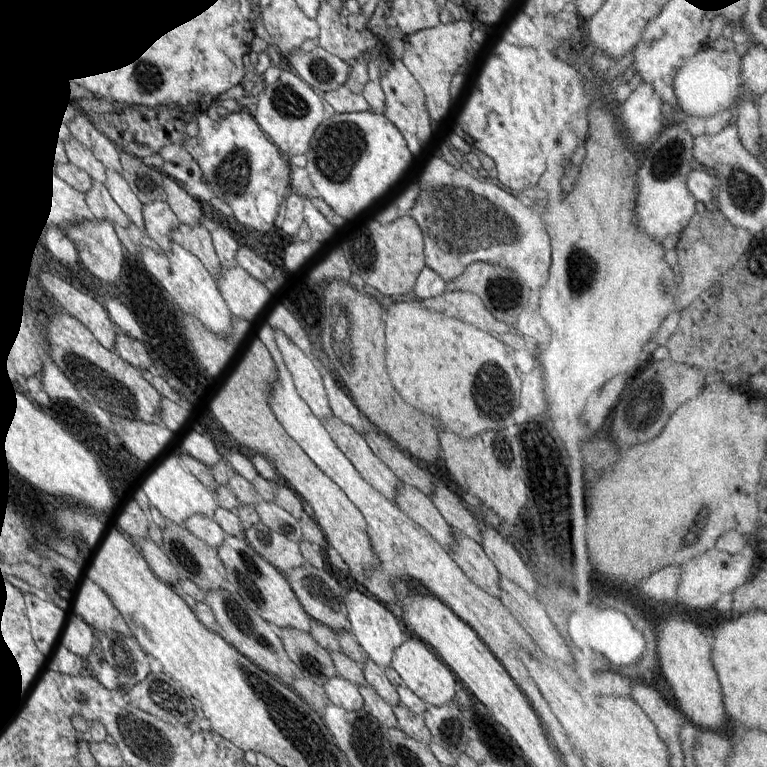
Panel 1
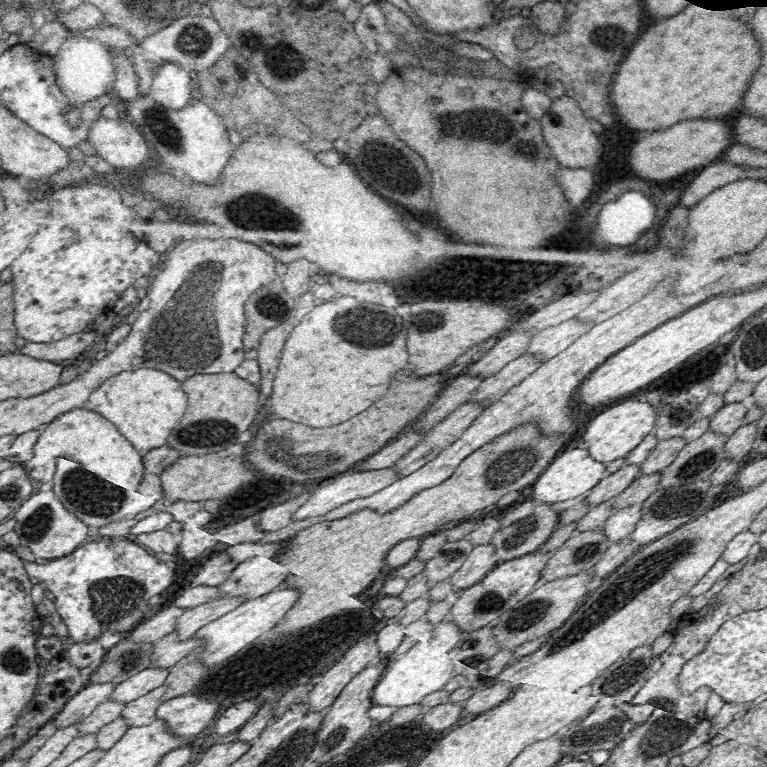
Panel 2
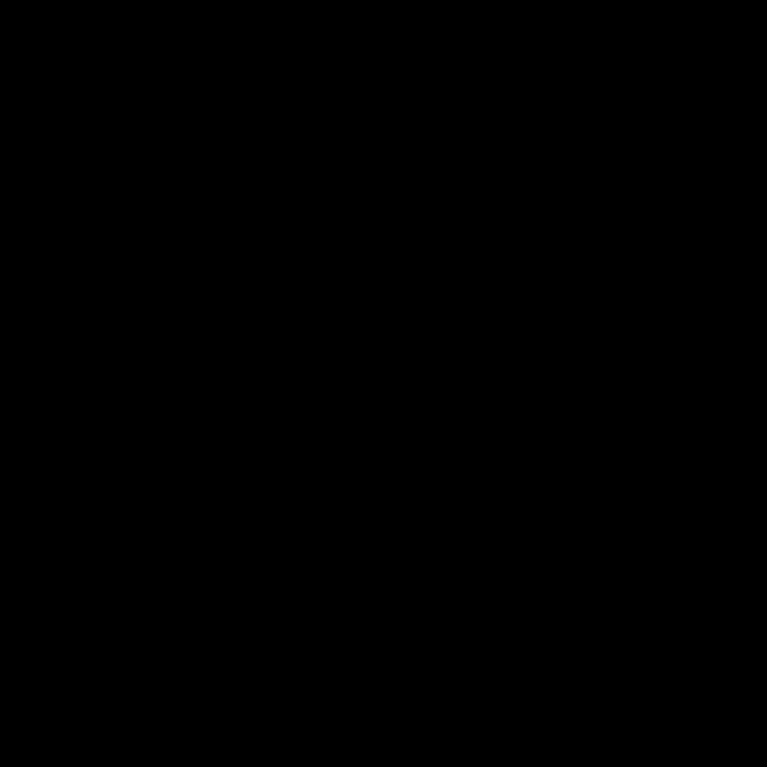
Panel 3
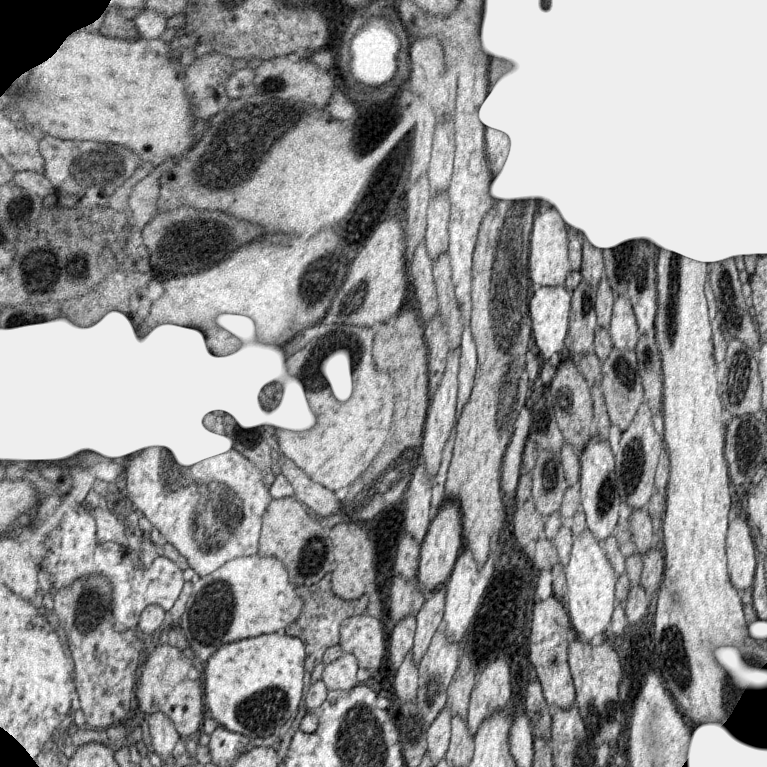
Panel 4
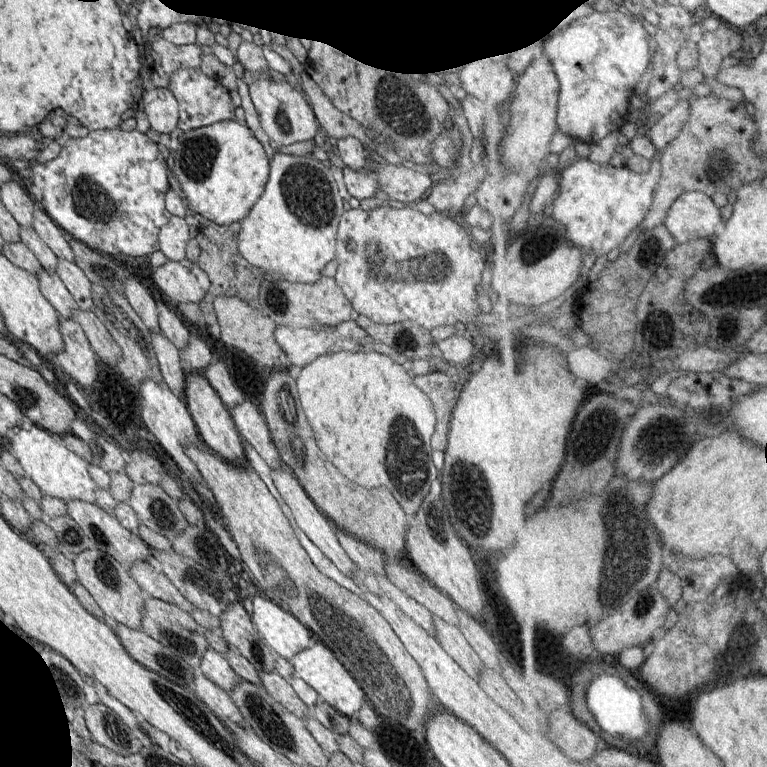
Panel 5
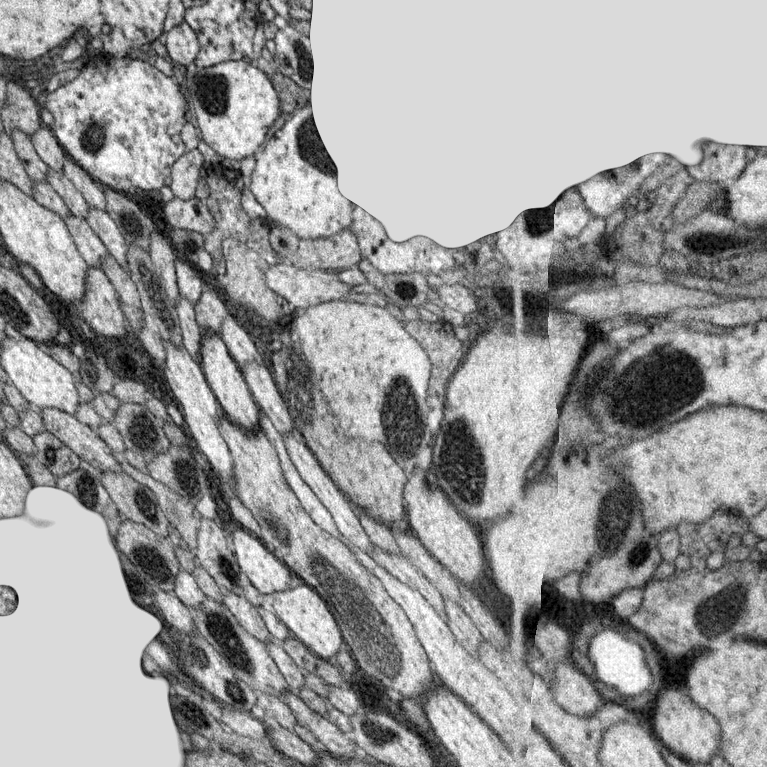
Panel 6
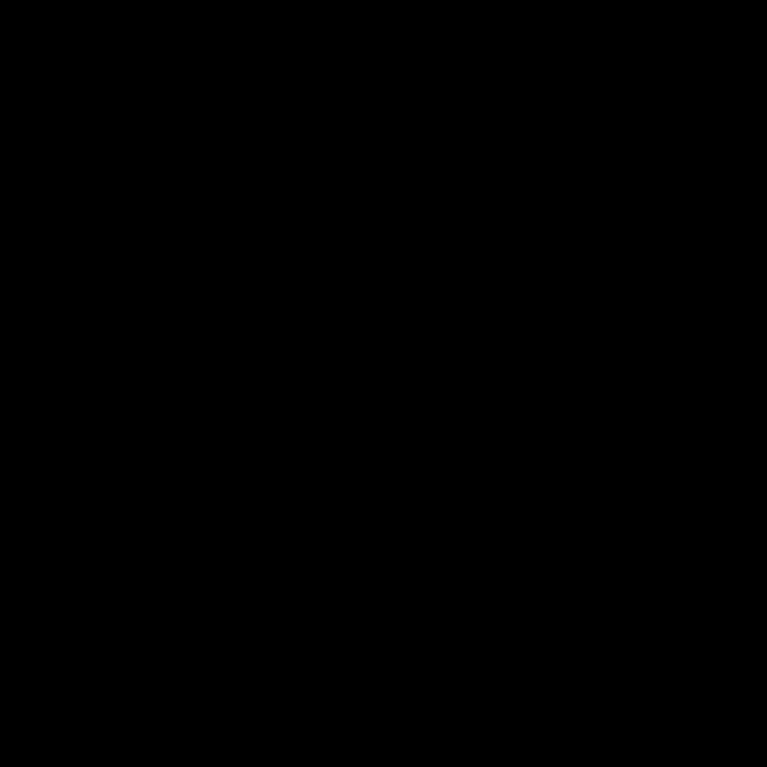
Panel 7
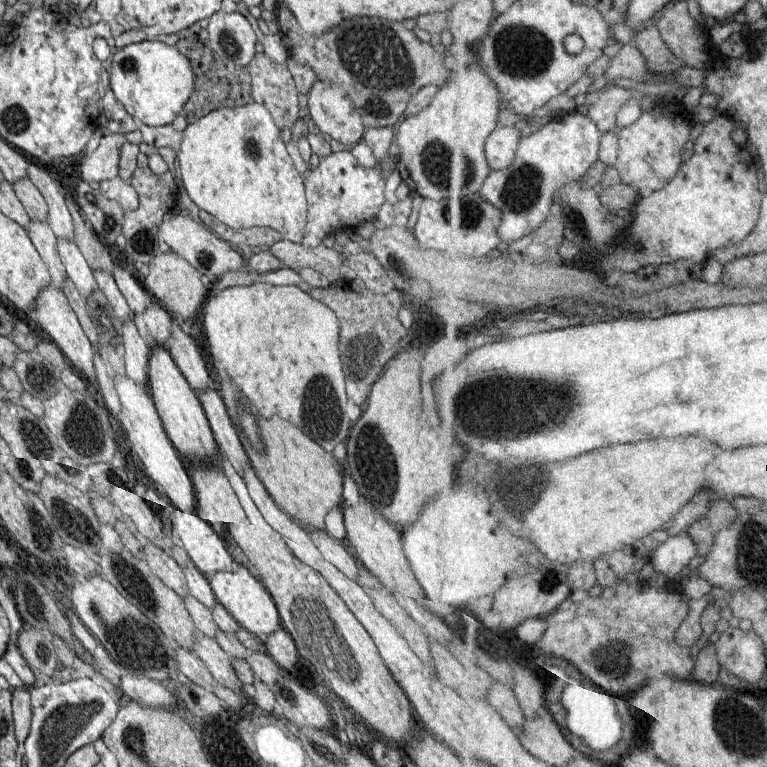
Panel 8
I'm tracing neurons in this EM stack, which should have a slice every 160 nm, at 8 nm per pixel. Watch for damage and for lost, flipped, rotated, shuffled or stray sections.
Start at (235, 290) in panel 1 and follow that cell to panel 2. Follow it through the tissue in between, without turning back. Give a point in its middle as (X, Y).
(251, 578)

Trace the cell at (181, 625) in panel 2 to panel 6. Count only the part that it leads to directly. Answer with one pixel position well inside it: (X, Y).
(192, 337)

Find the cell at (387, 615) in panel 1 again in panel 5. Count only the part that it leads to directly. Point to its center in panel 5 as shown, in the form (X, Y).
(286, 635)

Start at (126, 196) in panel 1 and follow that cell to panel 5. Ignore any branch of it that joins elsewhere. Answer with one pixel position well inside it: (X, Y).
(76, 281)

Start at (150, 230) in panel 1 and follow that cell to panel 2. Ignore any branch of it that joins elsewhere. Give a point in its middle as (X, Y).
(165, 653)

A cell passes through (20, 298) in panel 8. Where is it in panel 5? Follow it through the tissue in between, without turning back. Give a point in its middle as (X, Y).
(33, 320)

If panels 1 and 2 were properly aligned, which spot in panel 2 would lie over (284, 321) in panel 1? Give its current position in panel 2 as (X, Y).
(268, 512)

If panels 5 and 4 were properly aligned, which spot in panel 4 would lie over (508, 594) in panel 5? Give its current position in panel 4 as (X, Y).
(368, 192)

